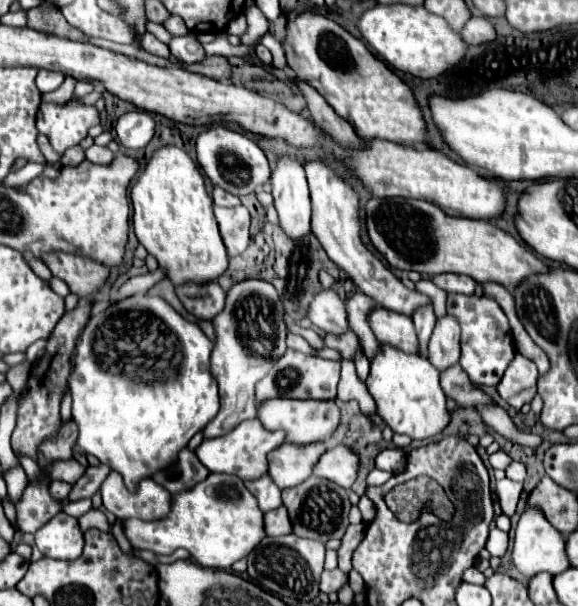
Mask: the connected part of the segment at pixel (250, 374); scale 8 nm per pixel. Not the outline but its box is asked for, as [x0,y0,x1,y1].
[204,278,288,438]

